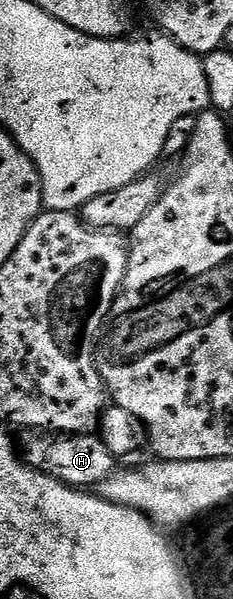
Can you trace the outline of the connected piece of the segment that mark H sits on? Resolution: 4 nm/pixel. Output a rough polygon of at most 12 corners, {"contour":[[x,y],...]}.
{"contour":[[27,432],[25,465],[93,488],[117,469],[98,433]]}

